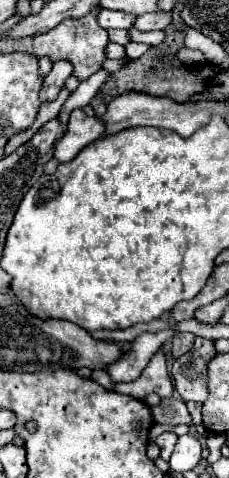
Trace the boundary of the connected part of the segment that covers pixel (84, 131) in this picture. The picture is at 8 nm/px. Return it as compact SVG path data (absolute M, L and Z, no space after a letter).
M76 108L70 114L70 122L68 122L68 132L62 136L62 140L56 144L54 150L54 158L58 162L68 162L72 160L84 146L88 146L90 142L102 138L104 132L104 124L98 118L90 118L84 114L84 110Z

